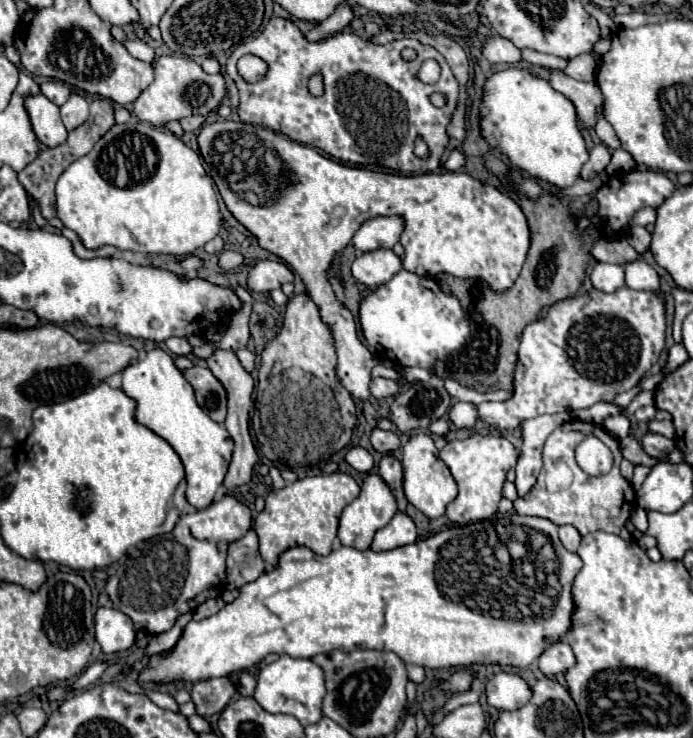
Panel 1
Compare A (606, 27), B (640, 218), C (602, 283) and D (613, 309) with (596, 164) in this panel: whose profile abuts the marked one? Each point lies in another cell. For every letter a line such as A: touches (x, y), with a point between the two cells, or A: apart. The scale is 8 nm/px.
A: apart
B: apart
C: apart
D: apart

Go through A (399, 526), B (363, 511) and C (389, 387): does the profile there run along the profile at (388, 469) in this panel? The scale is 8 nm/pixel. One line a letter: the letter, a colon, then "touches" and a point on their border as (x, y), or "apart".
A: apart
B: touches (383, 480)
C: apart

